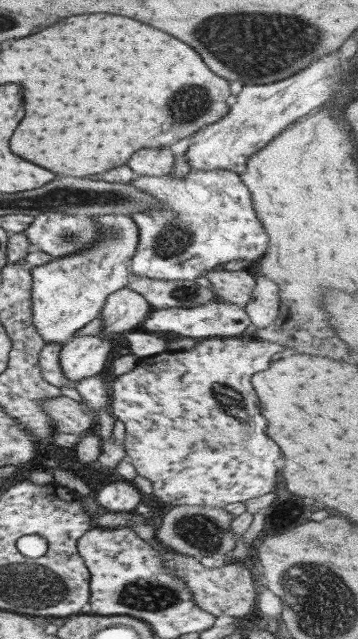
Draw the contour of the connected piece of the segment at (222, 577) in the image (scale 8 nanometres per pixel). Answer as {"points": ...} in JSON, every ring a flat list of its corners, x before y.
{"points":[[155,549,157,556,161,559,166,573,172,573,176,579,182,581,191,591,195,604,203,610,210,612,215,618,219,615,229,615,235,619,241,618,251,611,255,604,256,592,251,579,251,571,242,567,240,562,224,563,216,569,208,569,200,564,199,560,186,554,174,552,170,549,160,551]]}

